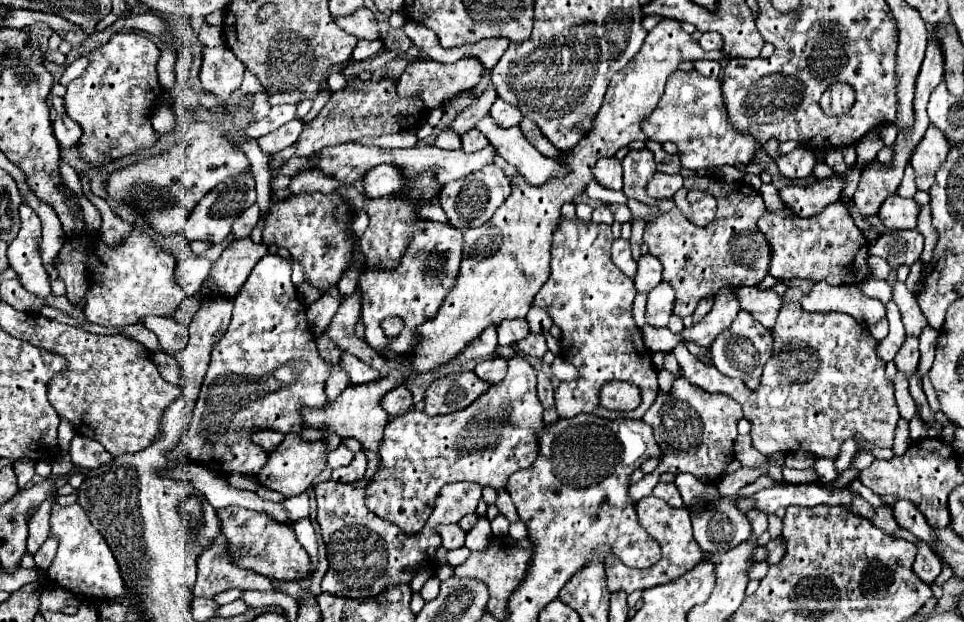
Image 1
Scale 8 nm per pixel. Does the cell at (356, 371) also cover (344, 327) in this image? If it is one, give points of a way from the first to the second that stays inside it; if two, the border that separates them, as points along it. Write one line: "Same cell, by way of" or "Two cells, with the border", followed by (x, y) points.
Two cells, with the border (343, 353), (350, 353), (351, 355), (357, 357), (357, 359), (360, 359), (363, 363), (366, 363), (367, 365), (373, 367), (373, 369), (379, 370)

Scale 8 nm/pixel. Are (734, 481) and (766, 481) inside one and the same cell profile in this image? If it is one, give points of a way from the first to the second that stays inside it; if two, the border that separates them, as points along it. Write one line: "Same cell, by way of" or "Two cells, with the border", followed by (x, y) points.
Two cells, with the border (736, 496), (736, 494), (743, 487), (746, 487), (747, 485), (754, 483), (761, 475), (766, 474)

